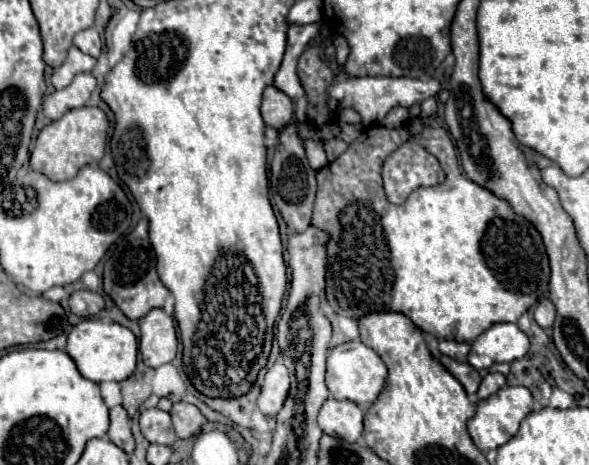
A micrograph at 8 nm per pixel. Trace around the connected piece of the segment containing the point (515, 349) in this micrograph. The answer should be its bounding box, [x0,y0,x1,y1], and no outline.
[468,324,528,370]

